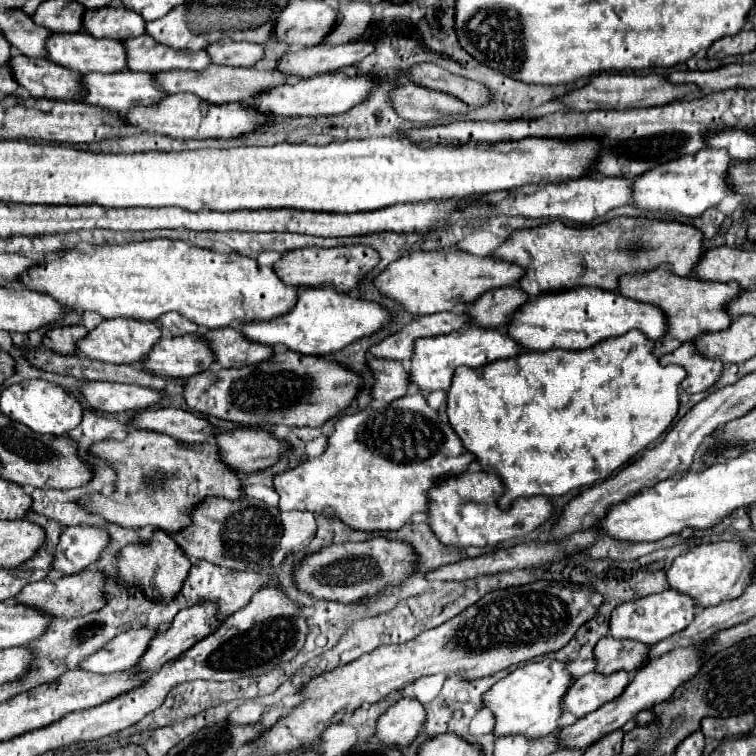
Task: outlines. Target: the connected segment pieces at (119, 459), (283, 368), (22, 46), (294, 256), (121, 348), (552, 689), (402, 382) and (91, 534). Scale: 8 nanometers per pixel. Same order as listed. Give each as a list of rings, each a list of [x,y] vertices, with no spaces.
[[[151,430],[129,432],[125,440],[105,440],[93,452],[109,460],[117,470],[117,482],[109,495],[91,494],[81,500],[87,510],[97,512],[108,522],[127,528],[157,526],[159,530],[183,530],[193,524],[191,512],[211,496],[241,500],[241,474],[221,460],[215,442],[185,444]]]
[[[297,352],[275,354],[273,358],[243,368],[205,370],[185,384],[187,406],[195,412],[243,426],[311,426],[319,428],[327,420],[339,416],[355,394],[363,390],[363,376],[349,370],[331,356],[301,356]]]
[[[7,10],[5,22],[1,22],[1,32],[7,42],[25,56],[47,56],[45,38],[51,34],[49,30],[37,26],[29,14],[23,10]]]
[[[353,244],[353,246],[337,246],[337,248],[303,248],[289,252],[283,260],[279,260],[273,268],[279,278],[289,286],[329,286],[339,292],[351,292],[361,286],[361,280],[379,264],[379,252],[371,246]]]
[[[103,320],[81,342],[77,342],[77,348],[83,356],[89,356],[93,360],[113,362],[113,364],[139,364],[149,356],[149,352],[153,350],[153,346],[159,340],[161,340],[161,328],[157,328],[153,322],[145,322],[145,320]]]
[[[543,660],[543,662],[529,662],[509,676],[499,680],[489,692],[483,694],[483,706],[489,708],[495,716],[493,736],[503,738],[509,734],[525,736],[529,740],[543,738],[557,730],[557,718],[561,716],[561,696],[565,688],[569,688],[571,676],[565,670],[565,664],[559,660]]]
[[[373,356],[373,358],[369,358],[369,366],[375,374],[375,386],[371,390],[375,400],[393,402],[407,394],[411,380],[401,362]]]
[[[67,526],[55,550],[53,568],[63,574],[75,574],[95,564],[111,542],[109,532],[99,526]]]

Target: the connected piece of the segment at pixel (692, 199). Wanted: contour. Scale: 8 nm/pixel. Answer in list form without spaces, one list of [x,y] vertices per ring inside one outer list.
[[[705,148],[693,156],[683,156],[671,160],[669,164],[659,164],[657,168],[645,172],[645,176],[639,176],[633,182],[633,190],[635,190],[633,204],[645,210],[679,212],[689,218],[701,216],[707,208],[717,206],[725,196],[733,194],[733,186],[729,184],[731,162],[733,160],[727,150]]]

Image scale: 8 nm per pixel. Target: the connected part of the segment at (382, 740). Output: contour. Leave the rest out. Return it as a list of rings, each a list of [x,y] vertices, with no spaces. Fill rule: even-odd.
[[[401,698],[393,706],[387,708],[385,714],[379,716],[375,726],[375,738],[383,746],[403,748],[415,740],[421,732],[421,724],[425,720],[425,710],[417,700]]]

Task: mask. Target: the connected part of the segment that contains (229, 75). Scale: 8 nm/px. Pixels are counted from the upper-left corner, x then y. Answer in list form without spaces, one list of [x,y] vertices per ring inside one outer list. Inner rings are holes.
[[[211,64],[205,70],[167,70],[157,74],[157,86],[165,94],[179,94],[179,92],[189,92],[195,94],[197,98],[211,102],[211,104],[227,104],[227,102],[245,102],[255,96],[255,92],[261,92],[265,88],[277,86],[287,82],[287,76],[277,72],[277,70],[257,70],[257,68],[231,68],[231,66],[217,66]]]

